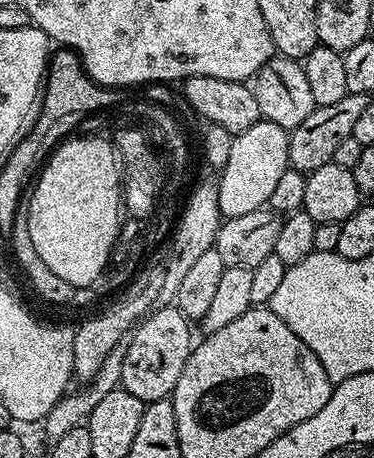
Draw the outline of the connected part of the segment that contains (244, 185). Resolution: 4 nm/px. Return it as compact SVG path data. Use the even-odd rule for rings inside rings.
M260 119L251 129L243 129L233 137L227 165L220 168L221 179L216 180L219 193L219 209L225 219L243 217L243 213L255 213L268 204L275 184L289 165L289 131L266 119Z

